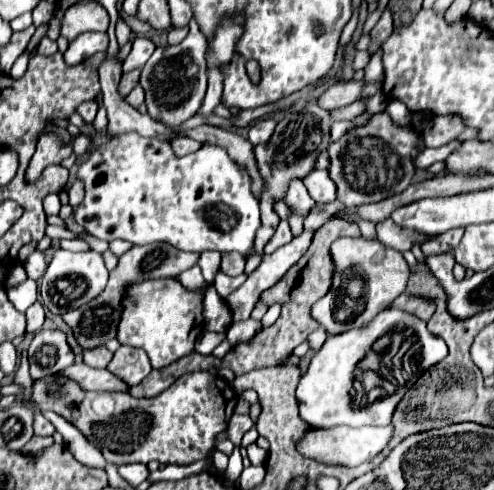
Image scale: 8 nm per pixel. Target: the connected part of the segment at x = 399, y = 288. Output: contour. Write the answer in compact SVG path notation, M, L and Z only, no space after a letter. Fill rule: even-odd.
M340 238L330 246L330 254L334 258L332 286L320 302L312 304L310 310L312 318L320 322L328 334L340 334L368 324L370 318L374 318L406 290L410 268L404 256L380 244L378 238Z

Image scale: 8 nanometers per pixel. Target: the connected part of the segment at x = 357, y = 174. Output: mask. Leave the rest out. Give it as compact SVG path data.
M380 112L374 114L366 126L354 128L338 142L332 142L328 148L330 178L338 186L338 200L350 208L380 202L406 190L414 176L412 158L418 154L416 144L420 138L420 132L414 128L398 128L386 112Z

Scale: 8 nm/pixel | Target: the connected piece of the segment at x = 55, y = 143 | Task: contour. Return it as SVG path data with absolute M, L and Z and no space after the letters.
M44 134L40 140L38 140L38 148L36 148L36 154L32 156L32 162L26 170L26 180L28 182L34 182L42 170L50 164L60 164L64 158L68 158L72 154L72 146L62 146L60 138L54 136L54 134Z

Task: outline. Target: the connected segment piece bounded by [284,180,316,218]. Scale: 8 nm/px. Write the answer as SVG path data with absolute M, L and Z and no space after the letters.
M292 180L290 182L290 190L286 194L286 206L296 210L296 214L304 214L304 218L308 216L308 212L316 206L316 202L312 202L306 186L300 180Z

